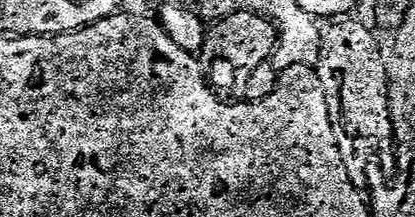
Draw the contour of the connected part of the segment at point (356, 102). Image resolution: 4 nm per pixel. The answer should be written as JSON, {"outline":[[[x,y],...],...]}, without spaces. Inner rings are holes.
{"outline":[[[345,17],[340,21],[334,22],[330,31],[326,30],[323,35],[323,46],[321,51],[321,64],[315,67],[319,81],[323,85],[323,93],[327,93],[327,109],[331,113],[331,121],[335,129],[335,141],[339,145],[339,153],[343,157],[343,165],[347,169],[347,173],[351,177],[353,184],[361,189],[364,188],[364,183],[369,179],[369,170],[372,167],[377,167],[381,162],[389,163],[393,159],[393,147],[395,148],[395,128],[393,125],[393,111],[389,108],[389,72],[391,70],[390,64],[385,64],[385,55],[381,52],[381,47],[377,44],[377,39],[364,27],[361,23],[356,23],[356,18]]]}

